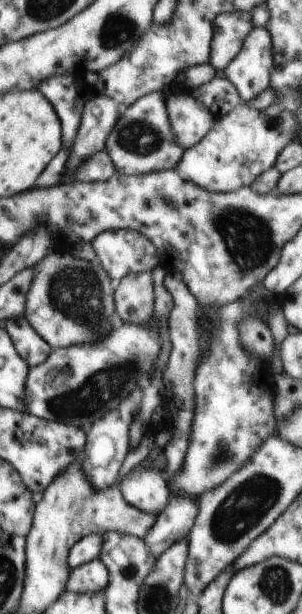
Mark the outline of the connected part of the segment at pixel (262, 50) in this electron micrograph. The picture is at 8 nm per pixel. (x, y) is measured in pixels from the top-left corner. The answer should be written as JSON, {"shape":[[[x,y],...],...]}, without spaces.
{"shape":[[[264,26],[252,29],[238,56],[226,65],[224,74],[226,79],[236,86],[242,100],[247,103],[269,88],[272,69],[274,69],[274,46],[272,46],[272,36]]]}

